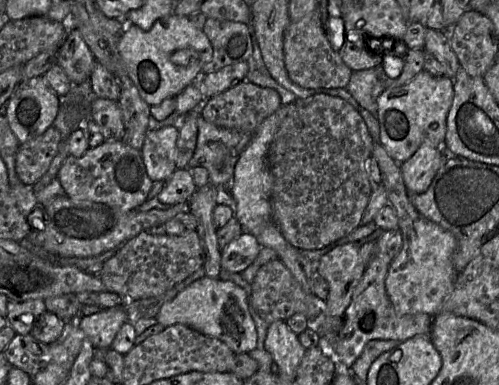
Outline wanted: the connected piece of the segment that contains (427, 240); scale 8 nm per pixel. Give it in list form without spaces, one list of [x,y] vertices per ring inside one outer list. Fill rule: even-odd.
[[[380,142],[374,143],[372,156],[378,162],[382,184],[388,194],[388,204],[394,208],[398,216],[398,229],[403,237],[402,249],[388,269],[385,281],[387,295],[399,315],[426,313],[435,317],[453,291],[459,275],[453,265],[456,238],[451,232],[426,219],[416,210],[404,184],[400,164],[387,153]]]

